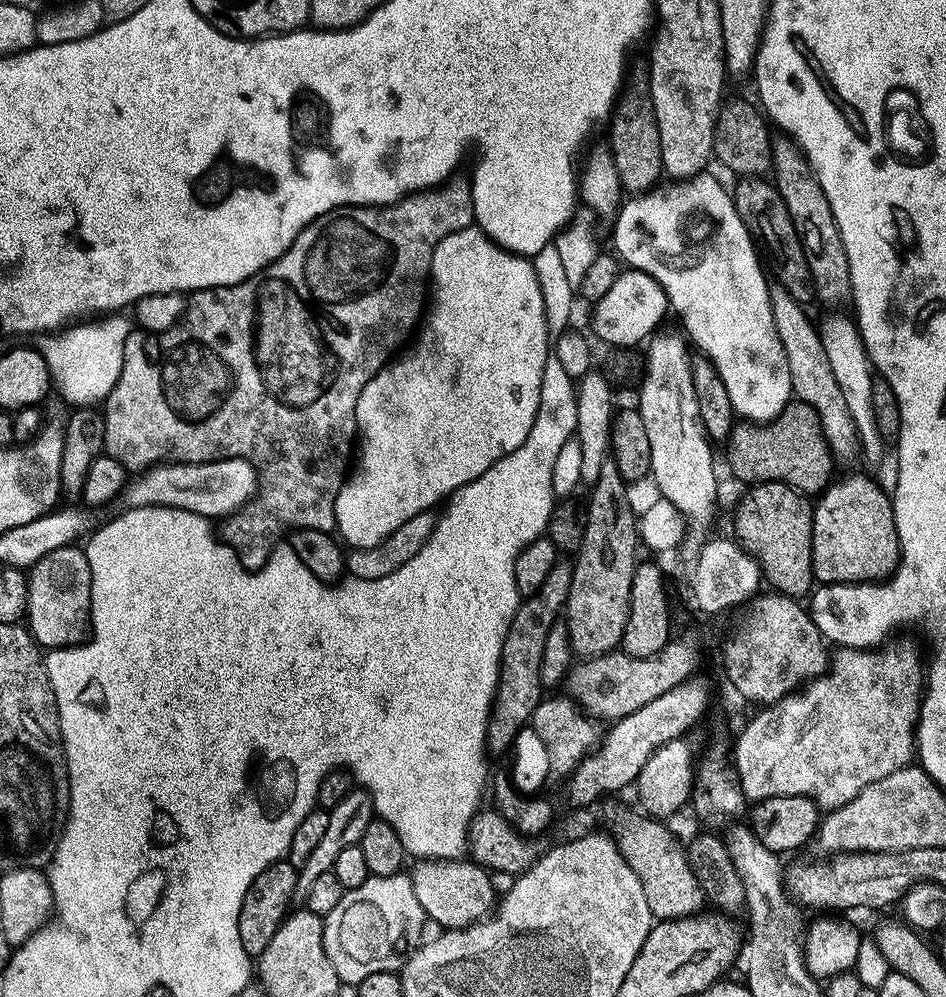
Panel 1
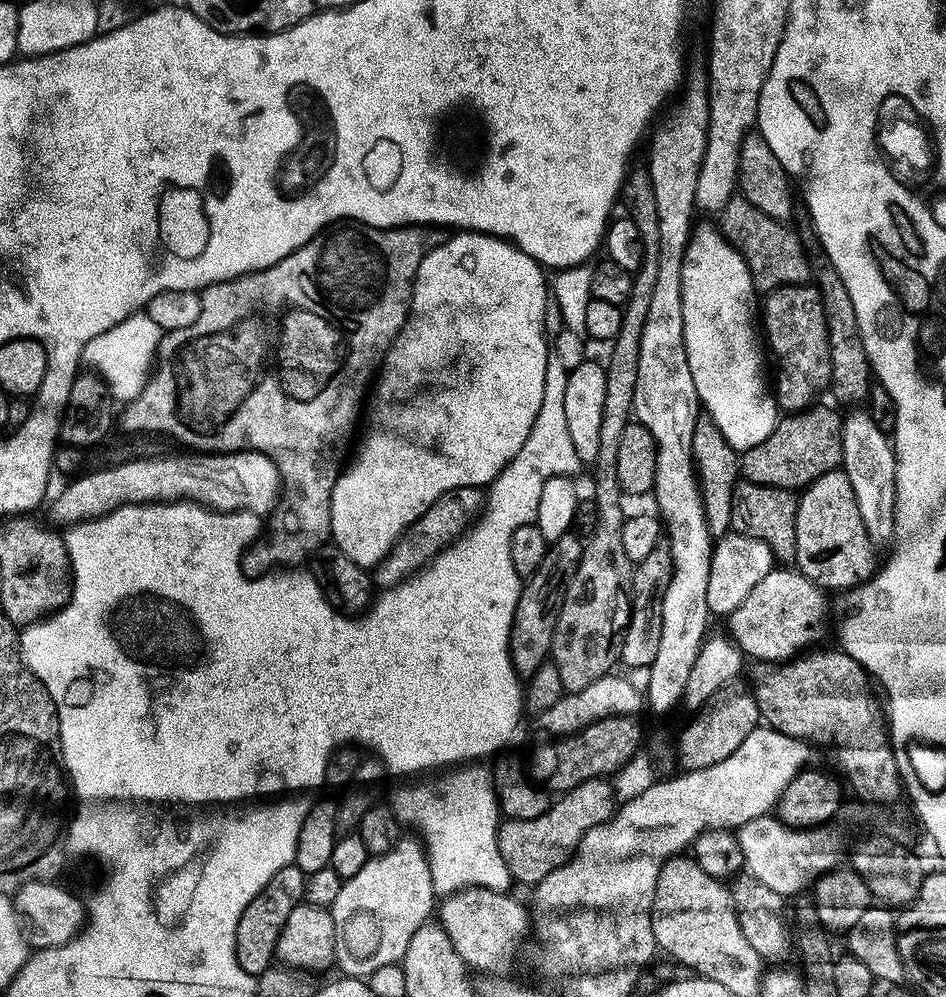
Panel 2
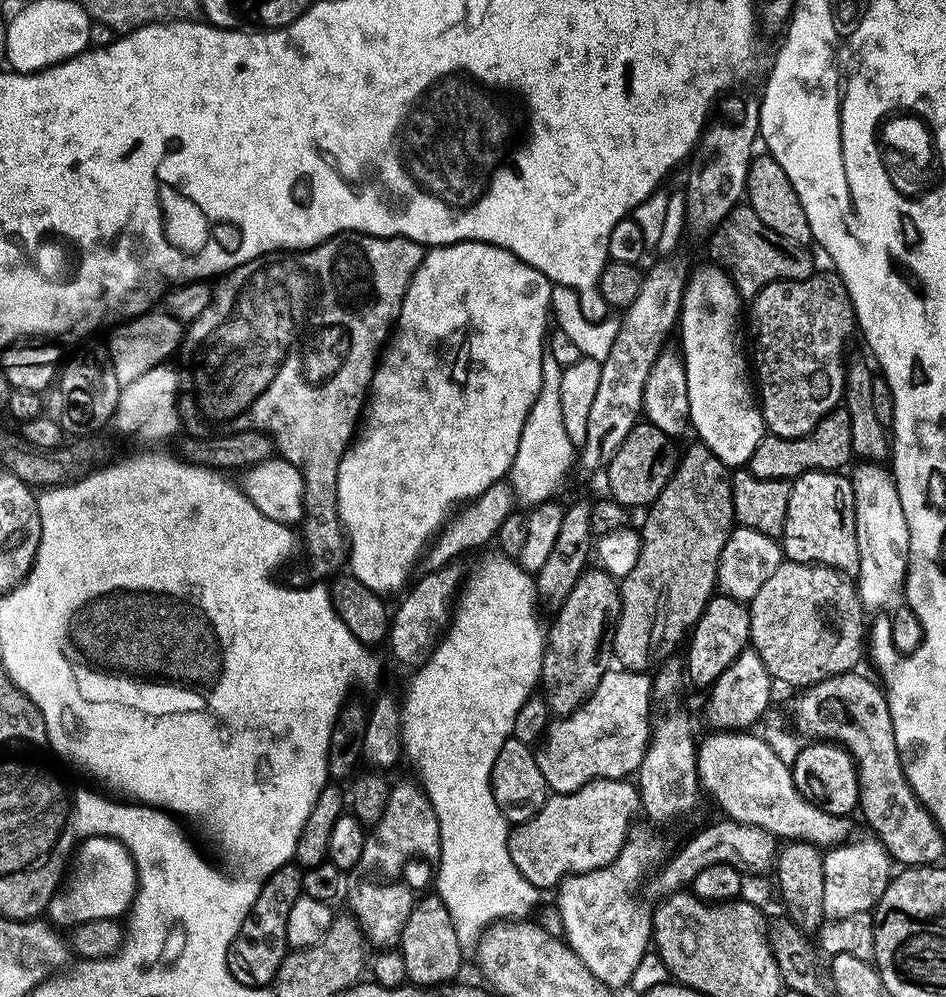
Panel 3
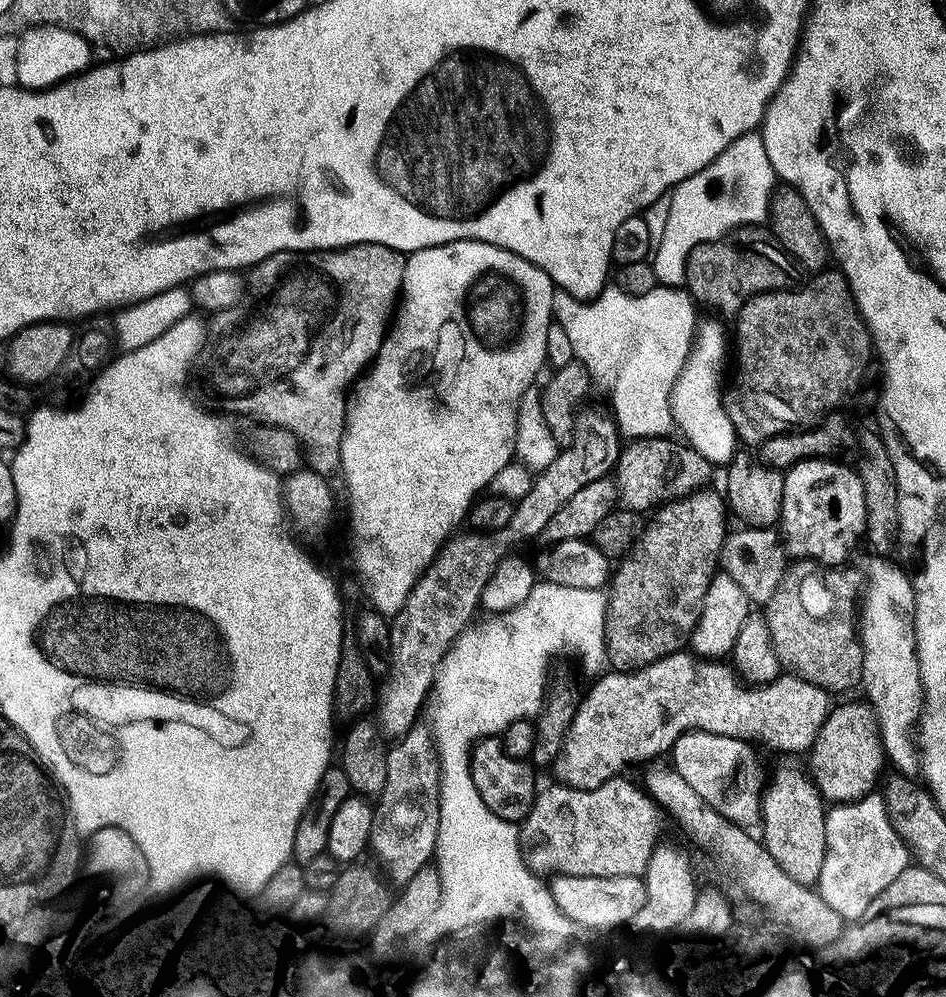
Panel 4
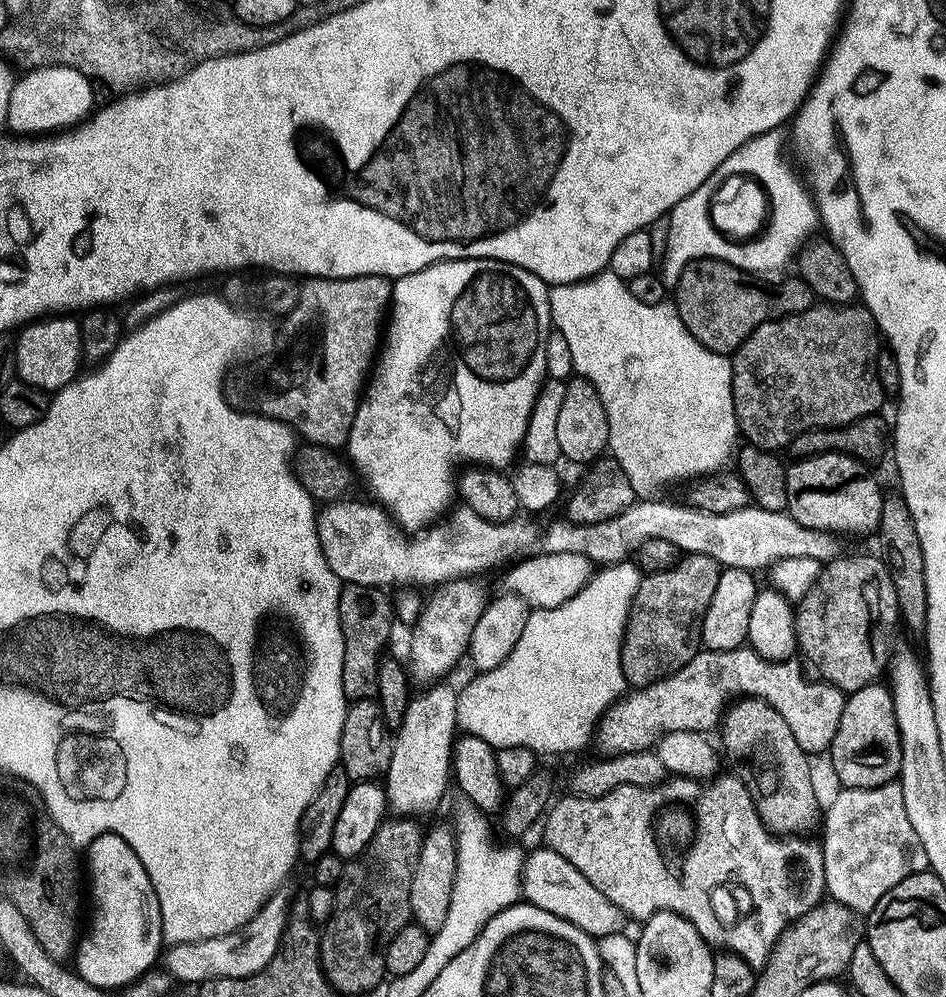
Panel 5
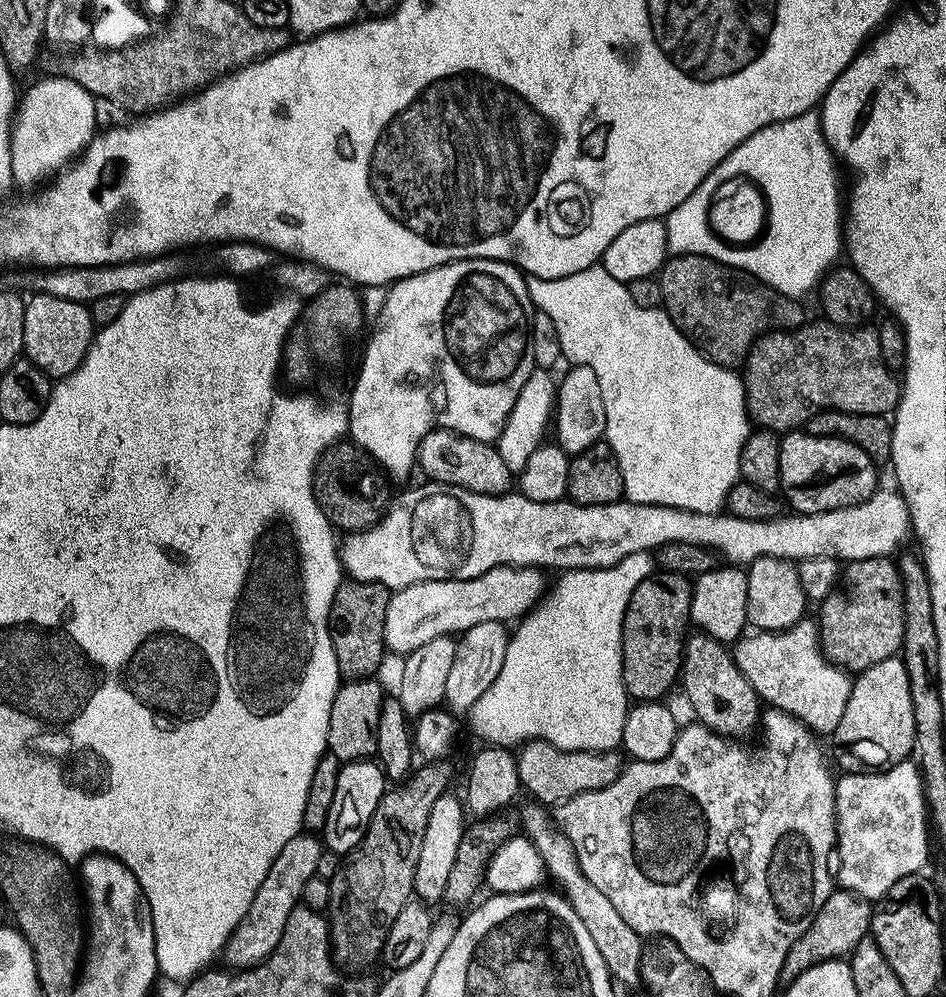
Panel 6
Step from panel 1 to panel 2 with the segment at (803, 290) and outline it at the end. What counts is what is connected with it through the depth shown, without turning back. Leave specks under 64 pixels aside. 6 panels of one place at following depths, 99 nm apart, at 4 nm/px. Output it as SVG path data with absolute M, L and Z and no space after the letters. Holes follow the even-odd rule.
M734 194L726 206L718 213L718 227L732 245L742 254L750 270L752 286L757 293L767 294L776 288L791 284L807 284L813 279L814 267L808 261L808 252L800 241L800 236L783 220L770 218L752 206L748 199Z

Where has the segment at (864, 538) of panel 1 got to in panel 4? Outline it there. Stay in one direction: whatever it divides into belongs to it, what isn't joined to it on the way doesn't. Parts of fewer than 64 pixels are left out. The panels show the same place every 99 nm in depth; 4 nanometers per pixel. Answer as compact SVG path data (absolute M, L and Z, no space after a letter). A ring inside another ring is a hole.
M803 460L784 472L778 533L789 557L821 556L819 559L824 562L847 561L847 556L853 555L862 527L860 512L860 494L851 471L834 464L821 464L819 460Z

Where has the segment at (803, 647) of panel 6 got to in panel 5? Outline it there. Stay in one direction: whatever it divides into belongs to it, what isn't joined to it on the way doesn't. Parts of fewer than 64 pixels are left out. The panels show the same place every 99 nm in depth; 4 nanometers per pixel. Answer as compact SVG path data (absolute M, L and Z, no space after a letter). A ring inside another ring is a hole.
M751 646L725 652L700 650L697 656L689 655L679 668L667 676L660 677L653 684L637 687L632 690L636 692L629 691L611 704L596 725L594 744L601 748L600 752L605 757L609 757L651 749L668 732L707 733L707 728L715 729L721 723L722 709L730 698L743 694L764 700L778 710L782 719L790 722L790 728L792 724L791 735L803 742L809 753L827 753L842 718L845 693L833 684L807 680L805 669L800 669L796 663L795 659L767 660Z

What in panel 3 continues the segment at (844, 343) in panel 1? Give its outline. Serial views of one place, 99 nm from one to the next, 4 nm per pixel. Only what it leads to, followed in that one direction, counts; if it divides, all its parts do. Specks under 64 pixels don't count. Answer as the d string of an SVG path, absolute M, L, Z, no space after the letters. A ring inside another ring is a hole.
M857 463L851 469L850 479L854 490L854 522L860 559L860 571L854 576L856 591L860 593L860 603L865 609L880 608L876 610L892 614L906 600L904 580L908 577L908 551L912 541L910 512L908 516L904 509L905 497L898 494L896 477L883 463Z

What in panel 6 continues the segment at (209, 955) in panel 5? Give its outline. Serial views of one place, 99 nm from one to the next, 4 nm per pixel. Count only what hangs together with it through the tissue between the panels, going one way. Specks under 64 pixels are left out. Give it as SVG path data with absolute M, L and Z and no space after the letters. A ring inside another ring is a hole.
M301 834L290 838L290 842L282 846L278 858L274 858L274 866L270 866L266 878L262 878L262 886L258 886L258 894L254 894L254 902L250 902L250 910L246 910L239 926L233 930L232 937L223 948L222 959L224 958L229 964L225 964L229 969L251 969L267 961L269 959L267 956L271 957L275 953L278 942L286 930L286 922L290 914L301 903L301 896L308 884L317 879L316 871L322 844L317 837L315 840L312 836L315 835Z

